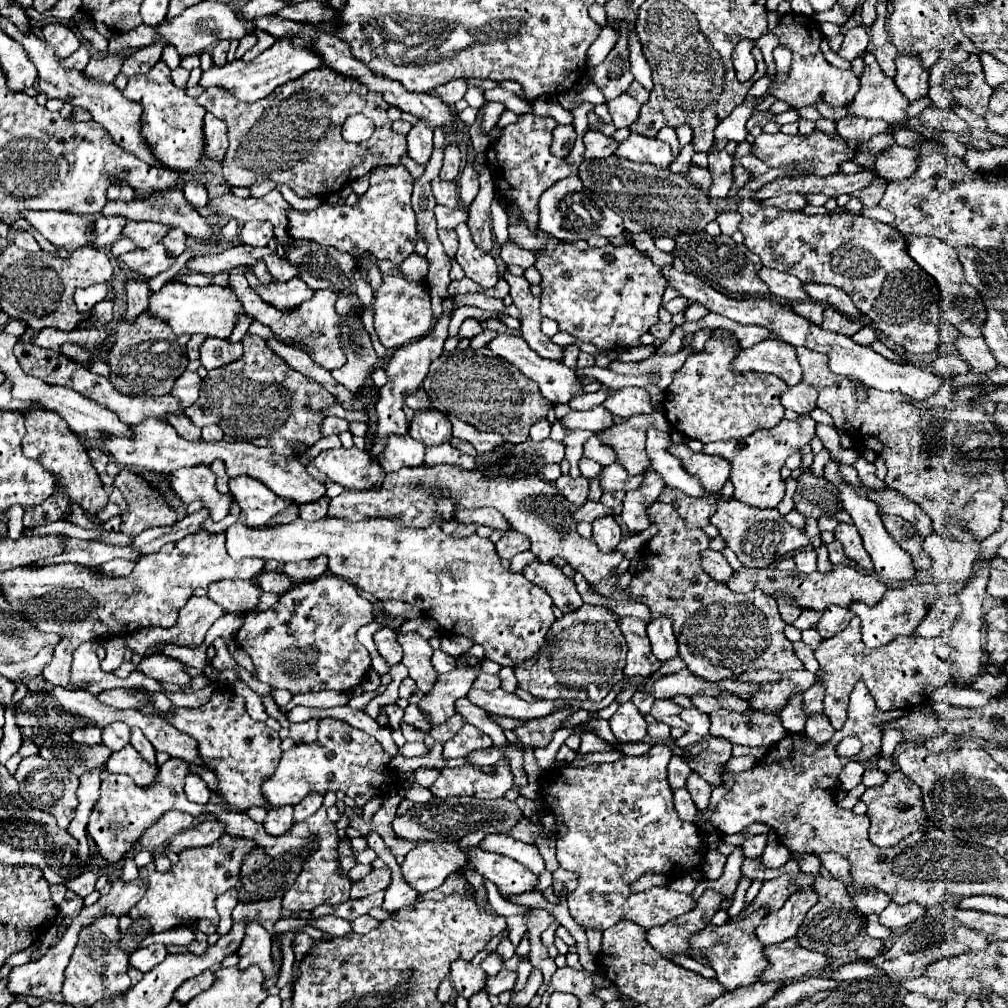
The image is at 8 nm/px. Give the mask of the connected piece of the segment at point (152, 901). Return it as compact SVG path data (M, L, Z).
M222 835L218 841L206 847L196 847L180 853L178 865L172 867L170 873L158 873L154 865L146 865L140 869L140 875L148 881L146 895L136 903L132 909L132 919L148 919L152 923L154 933L168 931L180 925L190 925L200 919L208 919L210 923L218 925L218 913L214 901L226 889L232 889L240 875L242 859L248 851L252 851L252 841Z

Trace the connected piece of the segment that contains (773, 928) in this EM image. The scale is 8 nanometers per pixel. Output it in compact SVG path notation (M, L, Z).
M812 887L802 889L800 893L796 893L796 897L790 897L790 901L784 903L780 911L768 913L768 917L764 917L764 921L756 929L758 939L764 945L774 945L774 943L792 939L804 915L816 903L818 903L818 893Z

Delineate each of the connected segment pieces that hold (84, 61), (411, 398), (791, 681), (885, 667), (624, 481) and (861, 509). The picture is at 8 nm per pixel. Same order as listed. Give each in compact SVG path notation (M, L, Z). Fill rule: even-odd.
M82 45L72 57L64 59L62 65L64 65L64 67L70 67L70 69L78 69L78 71L82 71L82 69L88 65L88 61L90 61L90 53L88 53L88 49Z
M422 387L418 389L418 393L406 395L403 410L409 422L413 419L416 409L426 409L426 407L430 407L430 401L428 401L428 393Z
M760 669L760 671L744 673L736 679L738 681L756 681L756 685L760 685L760 697L756 697L756 701L748 701L748 705L752 709L762 709L762 711L772 711L772 709L784 707L786 701L794 693L802 693L810 685L816 683L816 675L806 669L786 671L786 673Z
M990 563L980 565L976 577L958 595L962 603L962 615L960 621L944 637L898 637L896 641L884 647L870 649L862 643L860 619L854 617L848 627L838 633L838 637L822 641L820 649L816 651L816 659L824 671L824 713L828 713L828 719L834 729L842 729L842 725L846 723L848 697L858 681L866 683L880 711L890 711L924 705L930 701L930 695L938 687L946 683L956 683L958 679L966 679L966 683L972 683L982 673L982 601L986 595L988 567Z
M608 465L608 467L602 467L602 471L598 473L598 479L600 479L600 485L602 485L602 491L628 491L628 489L636 489L636 485L640 485L640 477L644 475L636 475L636 477L628 477L628 473L624 473L624 467L622 465Z
M830 459L828 465L824 467L824 477L830 479L830 481L840 489L840 493L842 493L842 505L844 505L844 509L852 515L854 525L856 525L856 529L860 531L860 535L862 535L862 539L864 539L864 549L866 549L868 555L872 557L874 573L876 573L882 581L886 581L886 583L912 581L914 575L916 575L916 569L914 569L914 565L912 565L912 557L888 535L888 531L886 531L884 525L882 525L882 519L880 519L880 513L878 513L876 505L872 505L872 501L868 501L868 499L858 497L858 495L854 493L854 489L844 483L844 479L838 475L838 465L840 465L838 461Z

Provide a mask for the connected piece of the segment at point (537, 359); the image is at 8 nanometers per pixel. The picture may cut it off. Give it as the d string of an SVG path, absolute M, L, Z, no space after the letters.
M498 333L498 337L488 345L488 349L498 355L498 357L504 357L508 363L512 363L516 369L520 369L528 379L536 381L542 395L552 401L552 403L568 403L572 397L580 395L582 391L582 385L576 377L576 373L572 369L568 369L566 365L558 363L558 361L548 361L548 359L542 359L540 355L536 355L528 343L522 339L522 337L508 337L504 333Z

